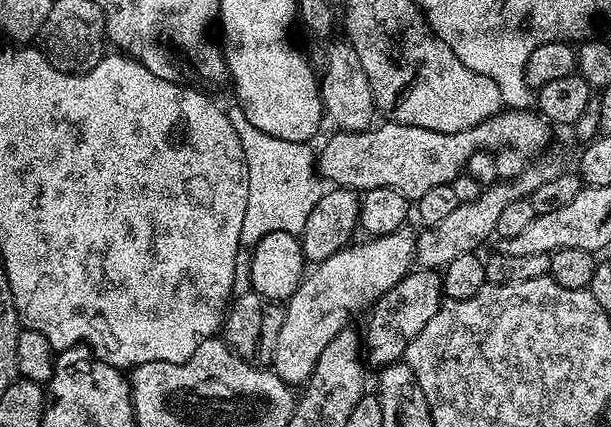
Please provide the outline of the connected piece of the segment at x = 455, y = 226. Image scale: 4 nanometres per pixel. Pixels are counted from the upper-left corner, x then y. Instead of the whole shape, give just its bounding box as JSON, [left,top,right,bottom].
[415,152,565,270]

